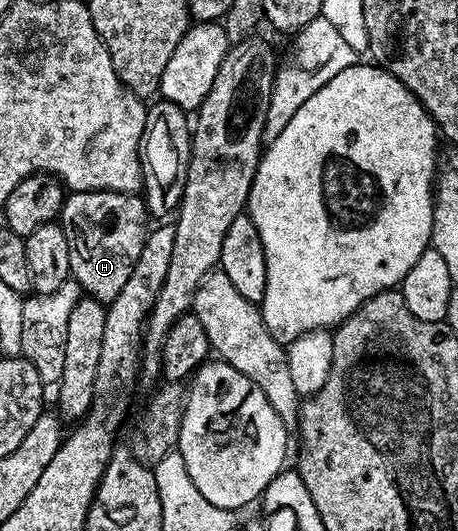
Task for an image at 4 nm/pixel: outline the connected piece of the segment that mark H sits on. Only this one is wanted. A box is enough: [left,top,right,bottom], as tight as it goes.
[59,191,147,305]

